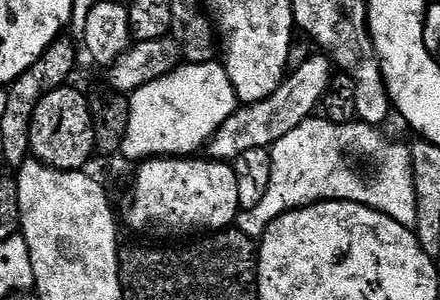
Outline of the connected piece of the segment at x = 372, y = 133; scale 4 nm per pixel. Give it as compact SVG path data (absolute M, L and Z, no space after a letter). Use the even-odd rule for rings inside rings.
M321 115L308 117L273 145L267 192L257 207L238 213L235 227L255 241L274 219L291 210L321 201L345 201L378 209L395 223L413 229L417 224L417 196L410 146L392 145L381 132L378 126L359 120L351 125L336 125ZM365 161L370 161L366 177Z

